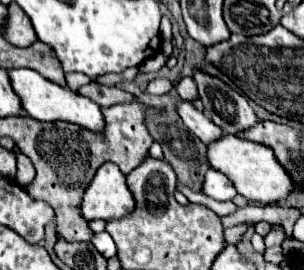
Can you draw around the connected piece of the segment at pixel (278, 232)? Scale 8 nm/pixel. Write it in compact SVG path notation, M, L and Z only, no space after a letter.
M273 225L271 226L270 232L265 236L266 249L274 245L281 245L285 239L285 232L282 226Z

